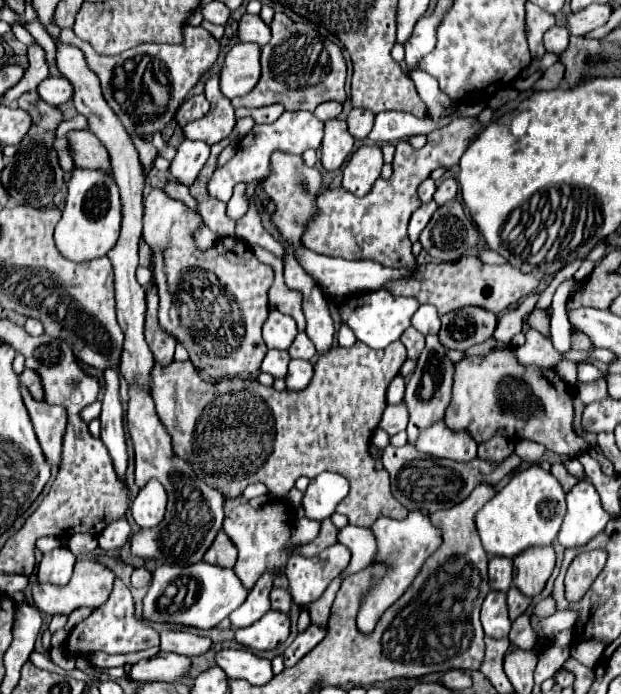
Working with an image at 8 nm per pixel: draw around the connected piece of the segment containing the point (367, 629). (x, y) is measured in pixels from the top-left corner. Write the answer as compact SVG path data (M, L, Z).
M411 511L407 515L407 519L403 519L403 521L397 521L391 517L379 517L371 525L371 529L377 537L377 547L379 547L375 561L385 561L389 565L389 573L373 587L373 591L369 595L365 595L365 599L361 603L361 611L357 615L357 627L363 633L371 633L371 629L375 627L375 623L383 615L383 611L405 593L405 589L413 583L415 575L423 567L425 559L429 555L433 555L437 551L437 547L441 545L441 531L437 527L433 527L429 517L421 515L421 511Z

